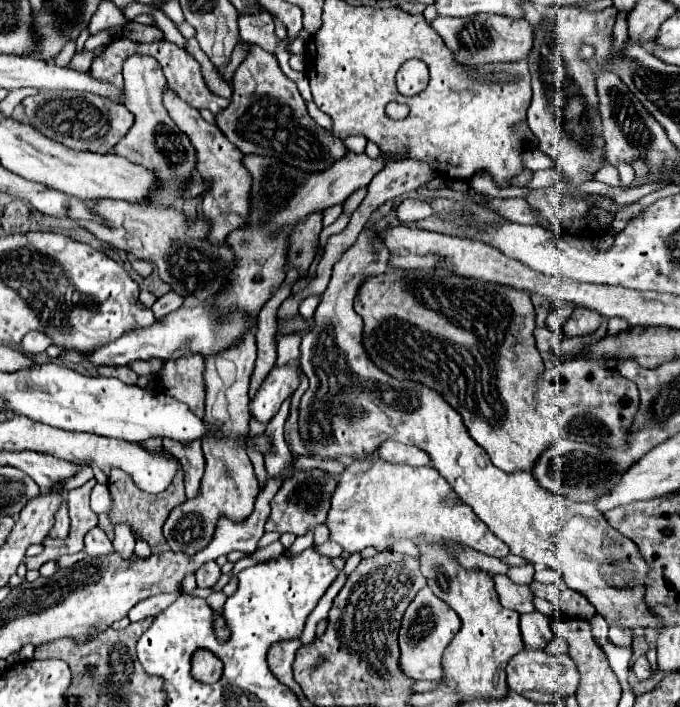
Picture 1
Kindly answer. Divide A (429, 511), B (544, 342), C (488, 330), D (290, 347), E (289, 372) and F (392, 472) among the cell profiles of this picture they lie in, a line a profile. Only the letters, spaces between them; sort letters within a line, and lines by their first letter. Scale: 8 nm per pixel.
A F
B
C
D
E

